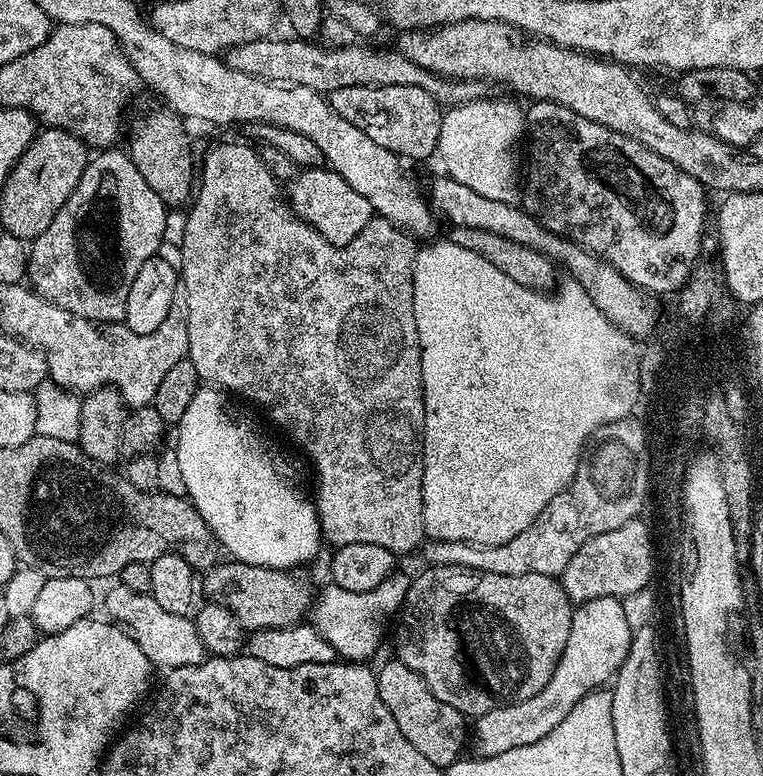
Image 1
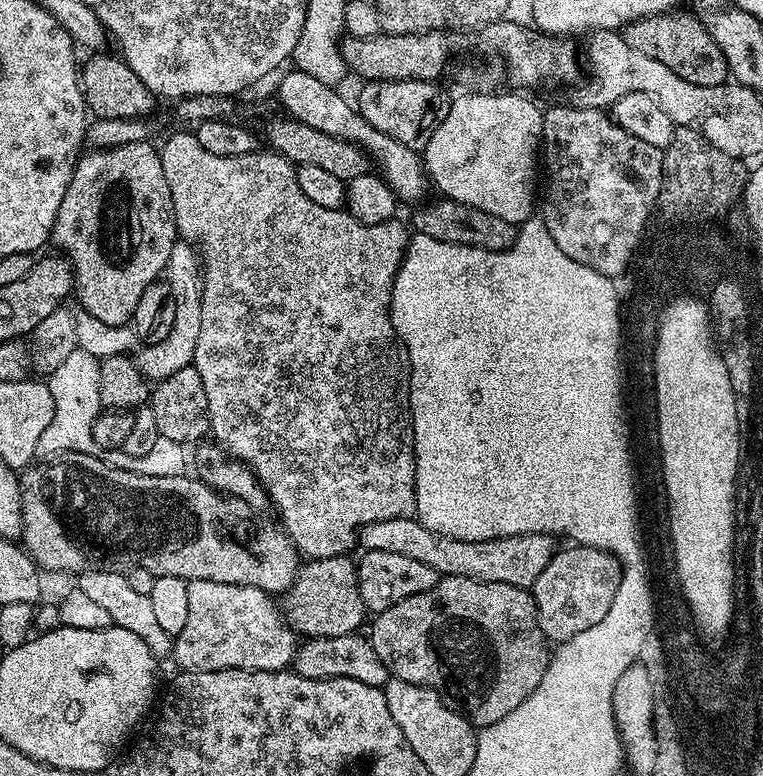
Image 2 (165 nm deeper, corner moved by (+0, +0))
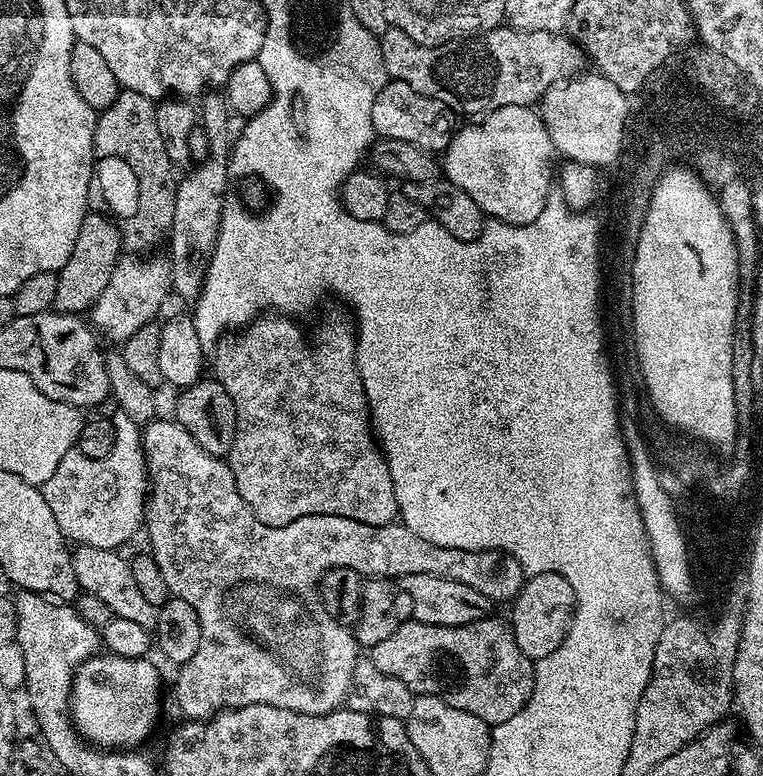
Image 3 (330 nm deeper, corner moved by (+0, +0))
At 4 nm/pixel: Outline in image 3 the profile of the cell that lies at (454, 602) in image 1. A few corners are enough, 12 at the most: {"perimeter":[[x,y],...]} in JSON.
{"perimeter":[[411,618],[371,645],[382,674],[489,726],[534,690],[507,619]]}

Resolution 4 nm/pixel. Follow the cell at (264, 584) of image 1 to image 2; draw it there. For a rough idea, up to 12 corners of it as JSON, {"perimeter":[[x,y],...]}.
{"perimeter":[[351,555],[309,559],[282,600],[304,638],[359,633]]}

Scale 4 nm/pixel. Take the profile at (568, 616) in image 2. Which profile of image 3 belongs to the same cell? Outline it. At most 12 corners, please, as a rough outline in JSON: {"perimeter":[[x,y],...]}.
{"perimeter":[[563,573],[525,579],[511,608],[518,646],[554,654],[576,612]]}

